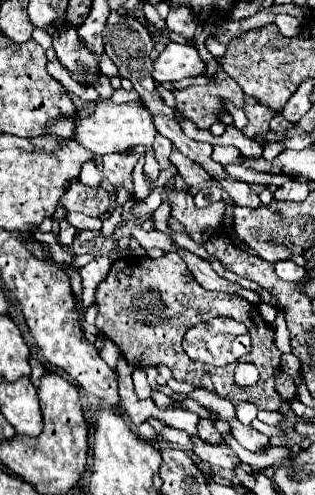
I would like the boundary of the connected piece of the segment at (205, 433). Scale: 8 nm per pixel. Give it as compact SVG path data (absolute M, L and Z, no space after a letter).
M199 419L199 437L205 441L205 443L221 443L221 433L213 427L213 421L211 419Z

